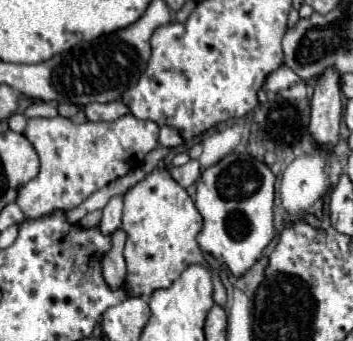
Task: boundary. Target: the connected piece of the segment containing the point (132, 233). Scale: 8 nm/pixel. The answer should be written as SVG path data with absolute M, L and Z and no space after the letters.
M154 170L124 196L122 230L128 234L124 258L128 264L126 286L144 300L158 288L168 288L188 264L206 264L196 242L202 216L188 192L168 176L168 170Z

